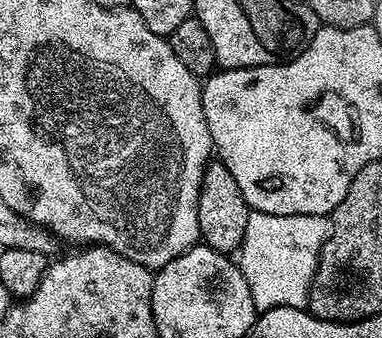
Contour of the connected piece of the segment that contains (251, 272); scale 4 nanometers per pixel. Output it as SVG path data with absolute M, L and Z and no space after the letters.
M251 210L249 224L245 224L243 244L237 254L237 265L243 271L253 296L256 311L262 312L273 308L304 309L311 291L311 281L319 266L319 254L329 233L329 222L322 214L298 214L297 216L273 216L260 210Z

